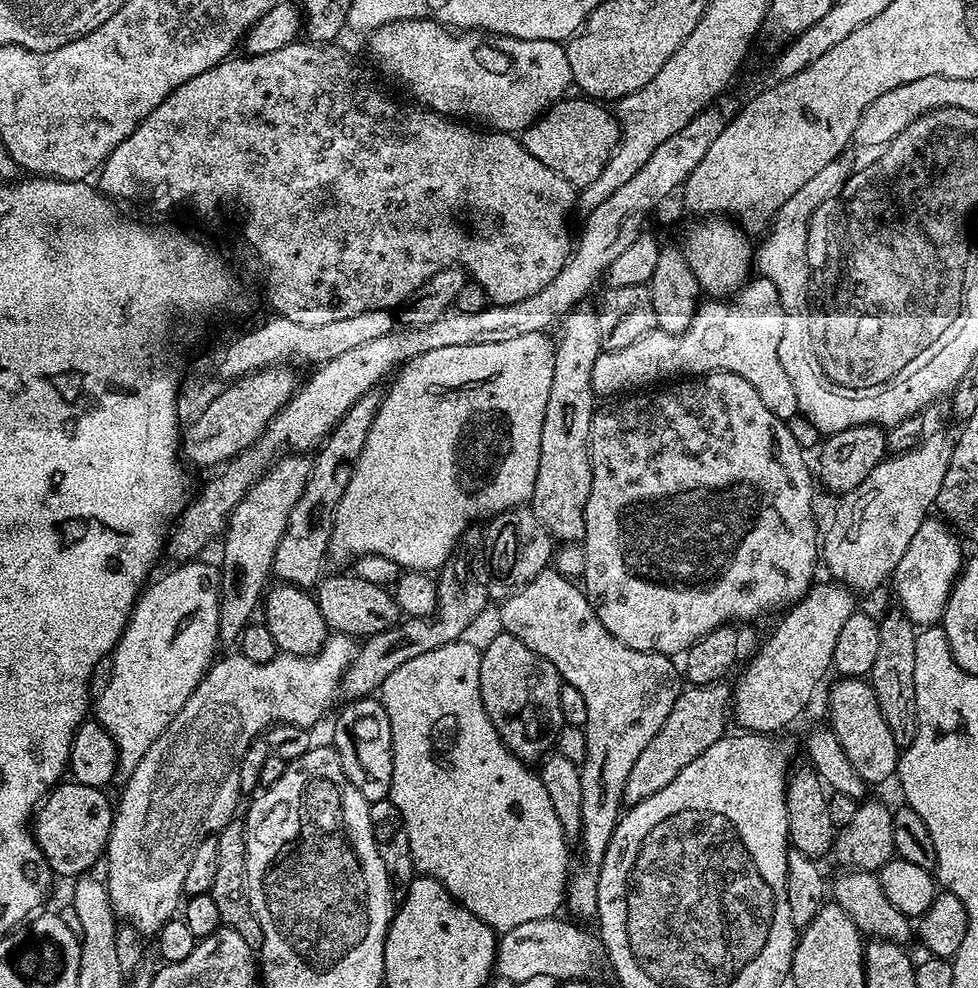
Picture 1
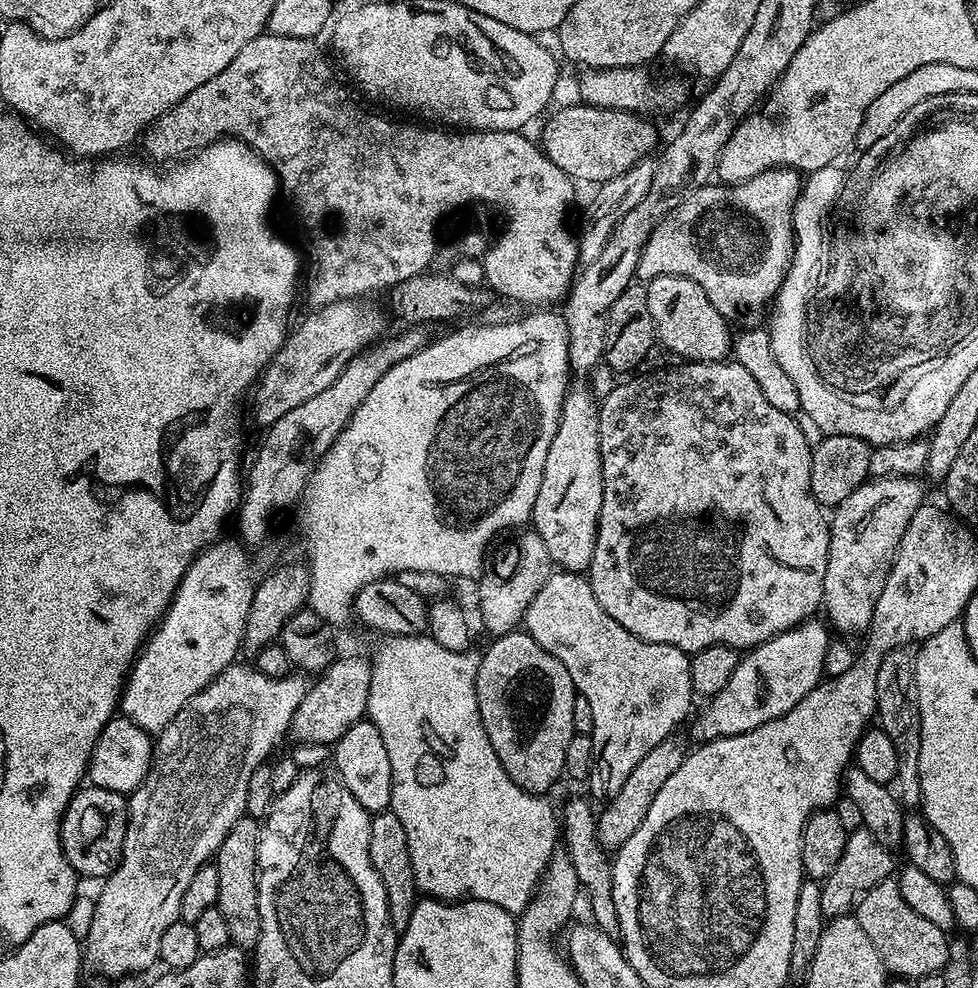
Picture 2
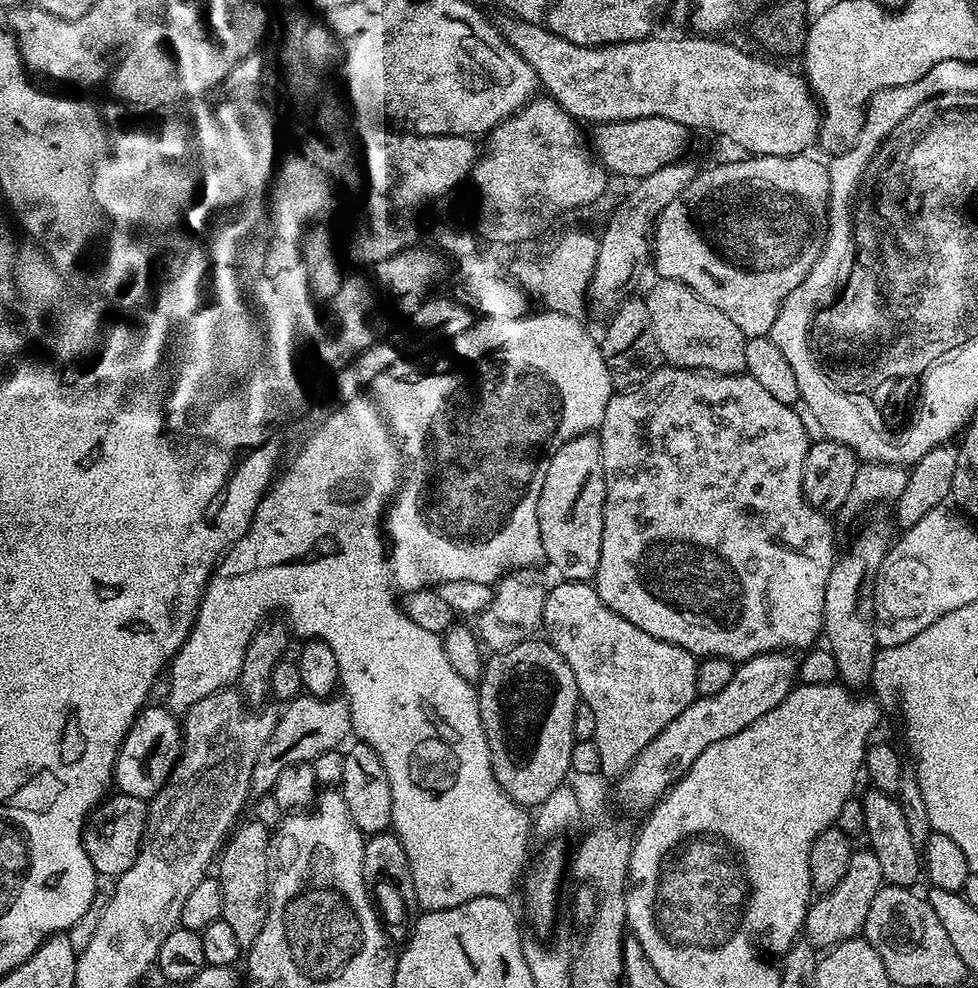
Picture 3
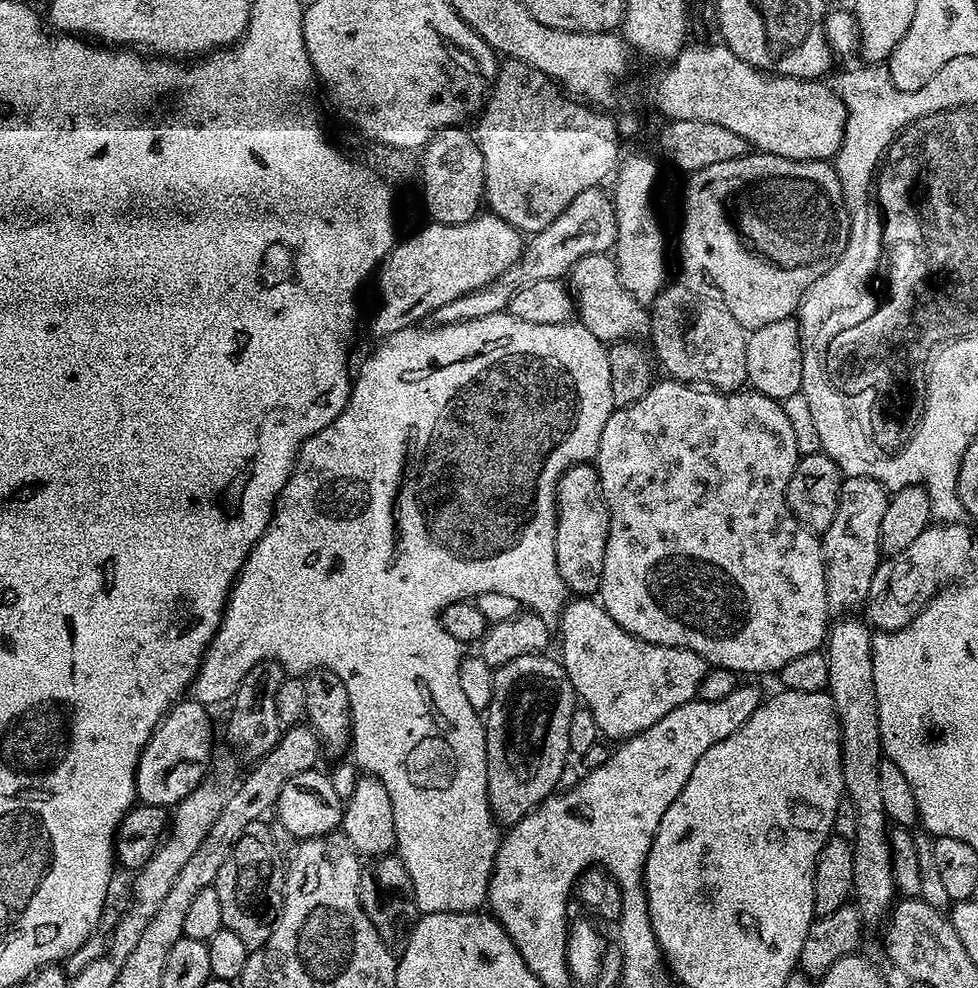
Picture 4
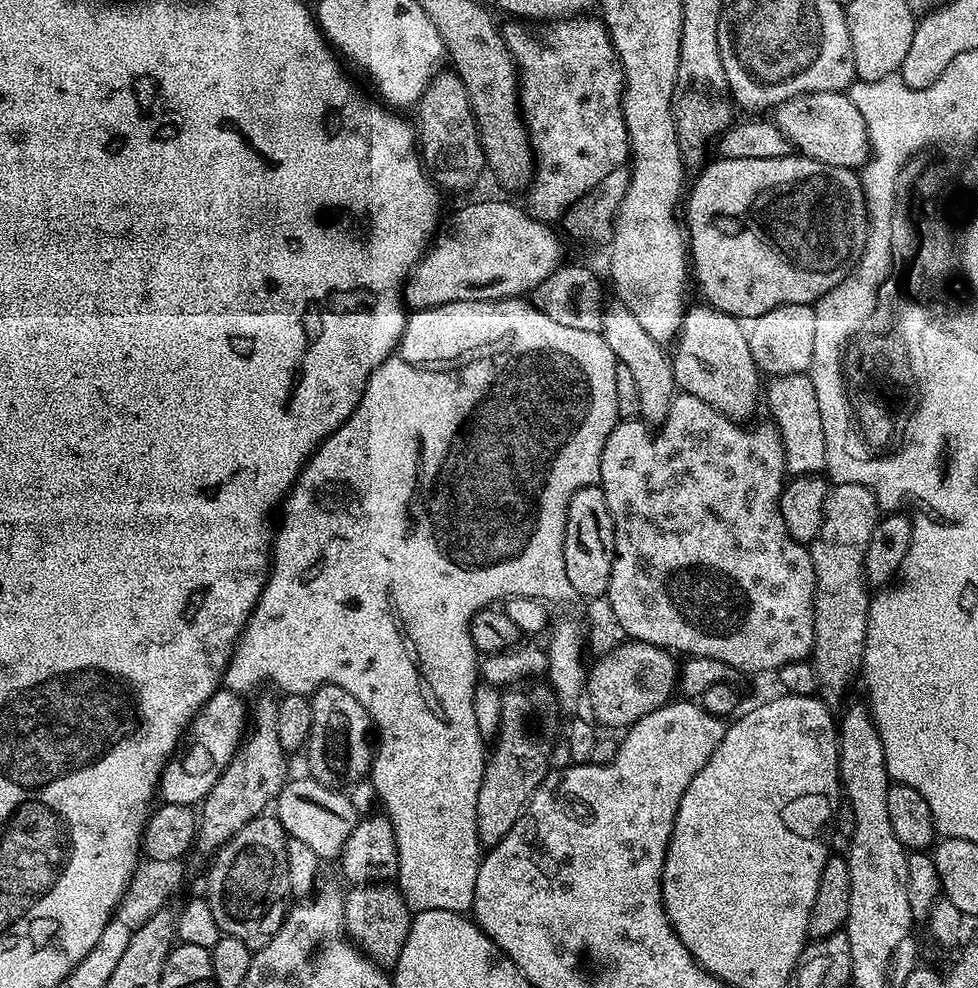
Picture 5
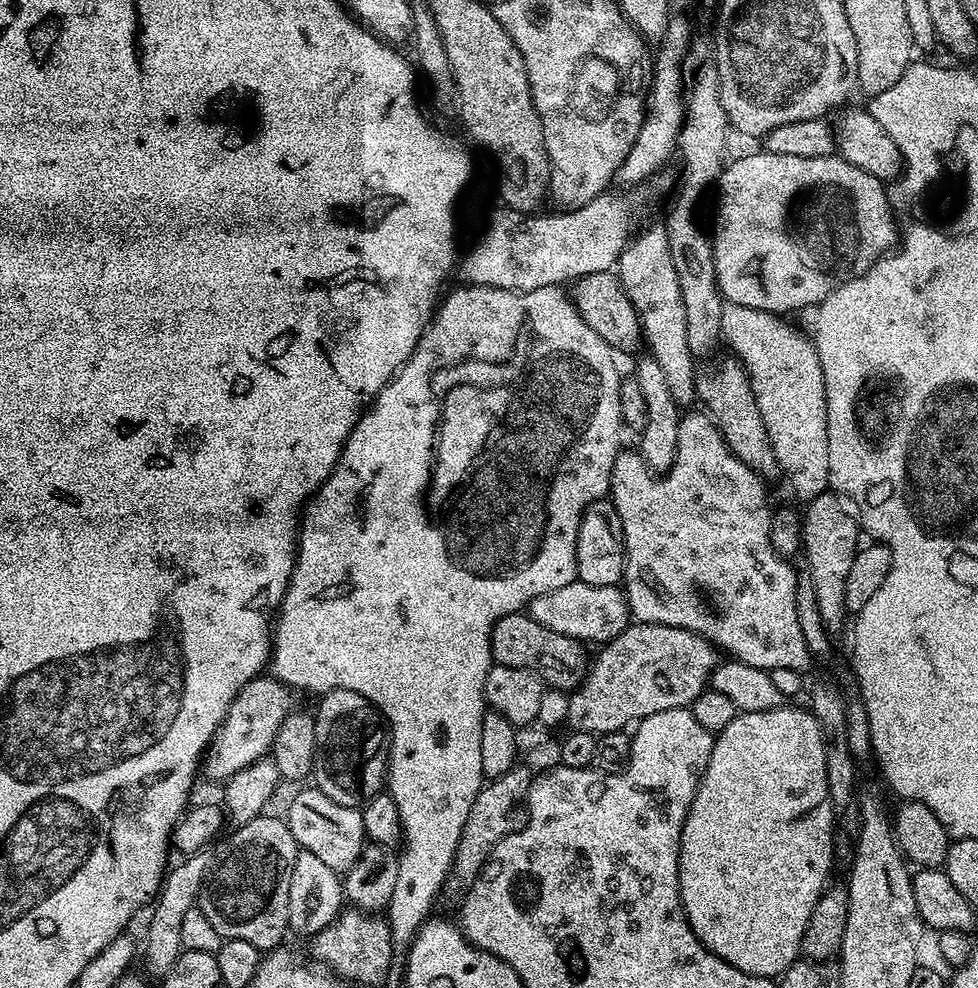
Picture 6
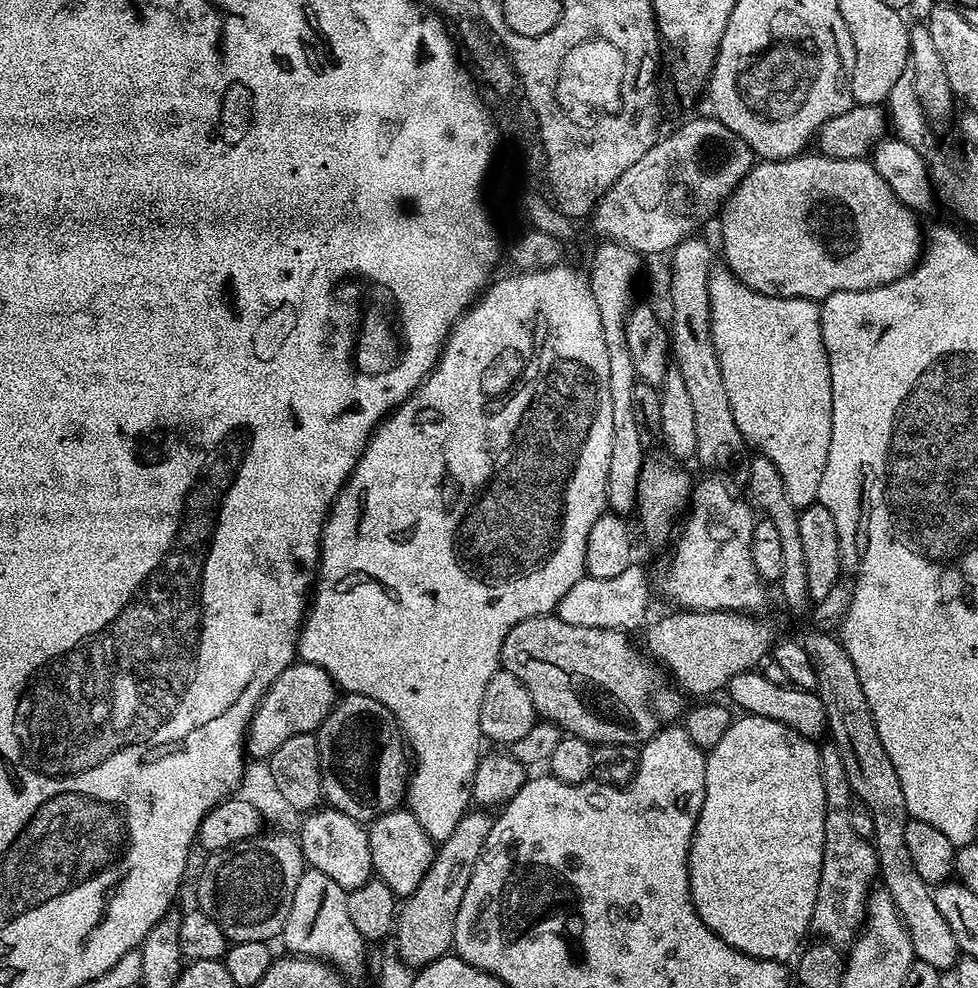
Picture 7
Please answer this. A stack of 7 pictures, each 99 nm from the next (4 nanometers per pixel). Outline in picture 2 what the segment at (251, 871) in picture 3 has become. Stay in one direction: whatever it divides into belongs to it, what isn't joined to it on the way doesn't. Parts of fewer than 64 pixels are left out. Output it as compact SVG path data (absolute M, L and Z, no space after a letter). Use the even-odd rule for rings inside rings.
M245 814L230 834L222 838L222 846L216 851L214 863L218 870L218 898L216 907L226 917L226 927L235 947L254 950L262 934L262 918L258 910L258 842L262 824L259 819Z

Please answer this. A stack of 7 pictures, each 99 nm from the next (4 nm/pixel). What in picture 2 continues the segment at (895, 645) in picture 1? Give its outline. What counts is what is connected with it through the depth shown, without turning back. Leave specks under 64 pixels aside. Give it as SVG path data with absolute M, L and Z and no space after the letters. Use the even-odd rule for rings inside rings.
M896 649L884 656L879 664L875 682L878 726L883 730L897 751L898 774L896 792L901 805L915 809L921 800L921 782L918 762L921 760L921 714L917 704L916 669L913 657L905 649Z

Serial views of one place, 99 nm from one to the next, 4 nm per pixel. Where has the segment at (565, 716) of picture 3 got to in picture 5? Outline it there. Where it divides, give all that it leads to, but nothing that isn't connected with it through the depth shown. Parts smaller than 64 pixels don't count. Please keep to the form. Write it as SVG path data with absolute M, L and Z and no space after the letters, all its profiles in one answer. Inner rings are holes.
M524 682L509 687L501 695L500 702L500 730L494 737L496 745L493 748L491 745L482 774L482 786L478 790L476 833L485 849L495 848L498 842L502 842L524 815L532 795L539 790L550 771L548 759L558 737L556 695L547 683Z

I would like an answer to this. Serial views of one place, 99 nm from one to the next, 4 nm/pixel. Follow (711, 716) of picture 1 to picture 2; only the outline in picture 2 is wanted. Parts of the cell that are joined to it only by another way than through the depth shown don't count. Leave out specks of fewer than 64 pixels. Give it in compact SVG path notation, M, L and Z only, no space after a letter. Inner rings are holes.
M669 738L658 742L658 746L654 746L654 750L650 750L650 754L646 754L646 758L642 758L642 762L634 766L634 770L630 770L630 778L622 782L622 790L618 790L618 794L614 794L611 800L601 807L604 809L599 809L596 833L601 848L605 850L620 848L622 842L626 842L626 838L630 838L630 834L638 830L642 818L646 818L646 810L650 810L650 802L654 802L654 794L658 794L658 790L662 790L662 785L666 783L666 778L670 778L670 774L674 774L674 770L682 766L686 747L684 748L682 741L676 739Z

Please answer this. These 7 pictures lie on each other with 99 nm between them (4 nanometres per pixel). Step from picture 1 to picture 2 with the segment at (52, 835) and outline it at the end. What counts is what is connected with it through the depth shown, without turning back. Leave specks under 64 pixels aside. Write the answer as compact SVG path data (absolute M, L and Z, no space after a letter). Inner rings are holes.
M81 786L76 789L68 804L68 811L62 817L62 839L64 851L68 853L70 866L81 876L100 876L107 878L118 867L122 858L122 846L126 842L128 825L128 802L123 792Z

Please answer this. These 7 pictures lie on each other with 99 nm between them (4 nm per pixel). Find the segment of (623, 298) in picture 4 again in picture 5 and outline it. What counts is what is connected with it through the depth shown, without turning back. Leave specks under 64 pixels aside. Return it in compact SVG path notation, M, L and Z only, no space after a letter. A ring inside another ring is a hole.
M619 302L610 304L603 309L600 332L606 346L610 346L617 361L624 364L626 370L630 370L634 383L638 385L639 419L649 426L659 426L664 423L666 414L670 412L670 402L678 392L669 353L663 345L654 342L654 338L650 338L646 330L642 330L638 318L634 318L634 314L630 314L630 310L626 310L624 304Z

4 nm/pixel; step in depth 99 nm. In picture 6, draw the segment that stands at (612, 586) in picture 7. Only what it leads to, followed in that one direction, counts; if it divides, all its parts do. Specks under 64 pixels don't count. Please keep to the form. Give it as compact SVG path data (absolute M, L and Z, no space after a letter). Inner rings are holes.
M577 580L532 599L526 610L531 619L540 625L588 644L605 644L614 639L629 625L631 615L621 587L594 587Z

